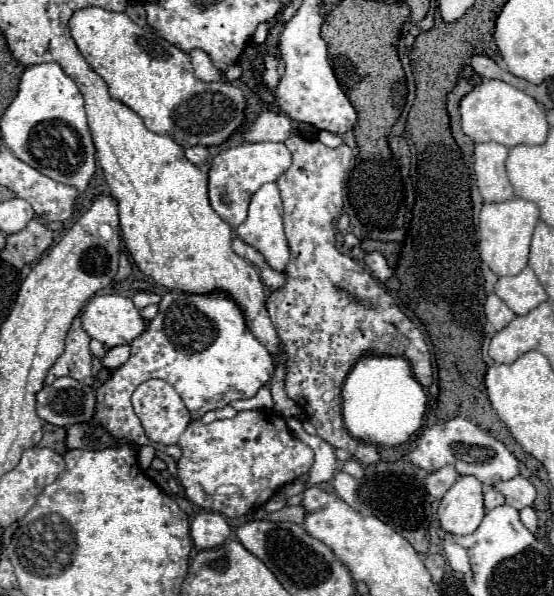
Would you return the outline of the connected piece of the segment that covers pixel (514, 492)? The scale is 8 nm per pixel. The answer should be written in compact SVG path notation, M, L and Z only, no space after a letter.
M517 475L509 481L497 483L495 489L499 489L505 495L505 503L515 509L523 509L527 505L533 505L533 501L535 501L535 487L523 475Z

